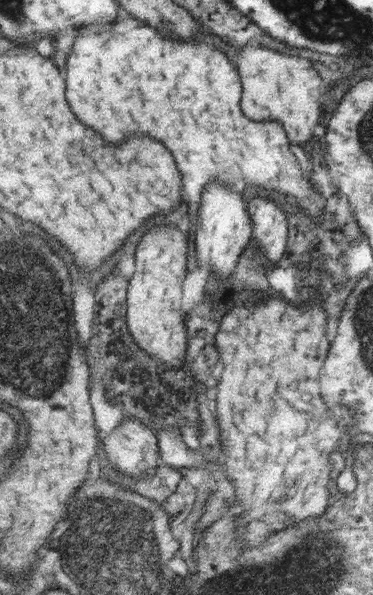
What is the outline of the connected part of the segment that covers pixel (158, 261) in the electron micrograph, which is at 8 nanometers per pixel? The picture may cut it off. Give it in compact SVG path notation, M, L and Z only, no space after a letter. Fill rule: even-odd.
M177 225L151 227L137 245L135 272L126 291L126 323L137 345L161 364L179 368L185 364L189 349L188 315L183 313L183 282L191 271L191 237Z

